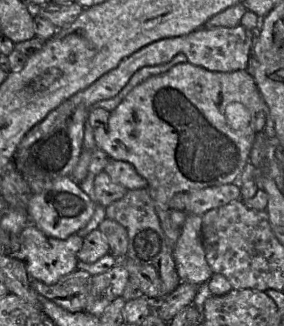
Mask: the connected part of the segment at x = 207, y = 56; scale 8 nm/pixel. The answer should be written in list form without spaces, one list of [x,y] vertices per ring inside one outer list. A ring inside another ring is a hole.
[[[239,24],[235,27],[217,26],[212,28],[200,28],[187,35],[165,38],[153,42],[123,59],[116,68],[102,75],[89,87],[74,94],[52,110],[41,122],[26,133],[17,147],[17,152],[29,149],[54,128],[55,125],[58,125],[65,118],[70,116],[79,106],[91,108],[93,104],[99,100],[109,99],[117,95],[128,83],[131,76],[140,68],[167,63],[179,53],[183,53],[187,57],[189,63],[203,67],[209,71],[232,72],[247,70],[249,57],[251,55],[252,37],[252,30]]]

